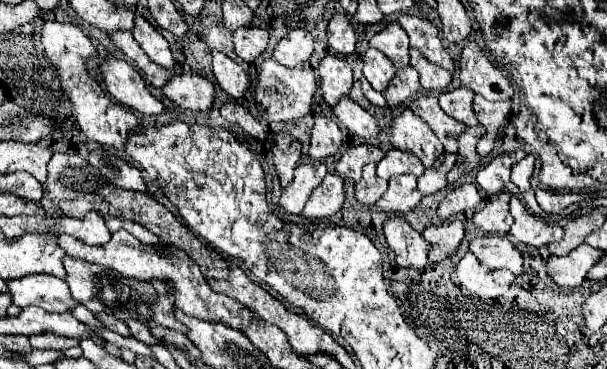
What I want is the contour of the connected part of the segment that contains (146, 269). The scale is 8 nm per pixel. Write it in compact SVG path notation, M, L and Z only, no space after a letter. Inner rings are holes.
M125 230L115 232L111 236L111 240L103 246L89 246L73 236L67 236L67 234L61 234L59 242L61 242L61 248L67 252L67 256L71 256L71 258L101 264L101 266L107 266L111 270L117 270L125 276L131 276L131 278L137 278L143 282L151 282L153 278L163 278L163 280L173 282L175 284L173 294L177 296L177 308L183 310L187 316L195 316L199 320L223 322L231 328L241 328L241 326L247 326L251 322L251 312L243 304L239 304L237 300L233 300L225 294L213 292L211 286L207 284L207 280L203 278L199 266L179 248L169 246L169 248L165 248L165 254L157 254L157 250L153 250L153 246L145 246L141 240L133 238L133 234L129 234Z

